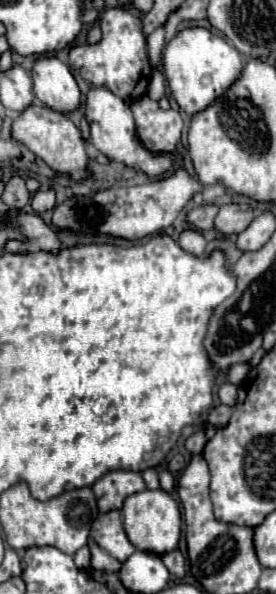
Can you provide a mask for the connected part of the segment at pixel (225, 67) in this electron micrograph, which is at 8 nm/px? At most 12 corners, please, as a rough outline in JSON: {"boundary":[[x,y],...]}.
{"boundary":[[201,27],[163,51],[181,111],[201,113],[241,77],[233,45]]}

